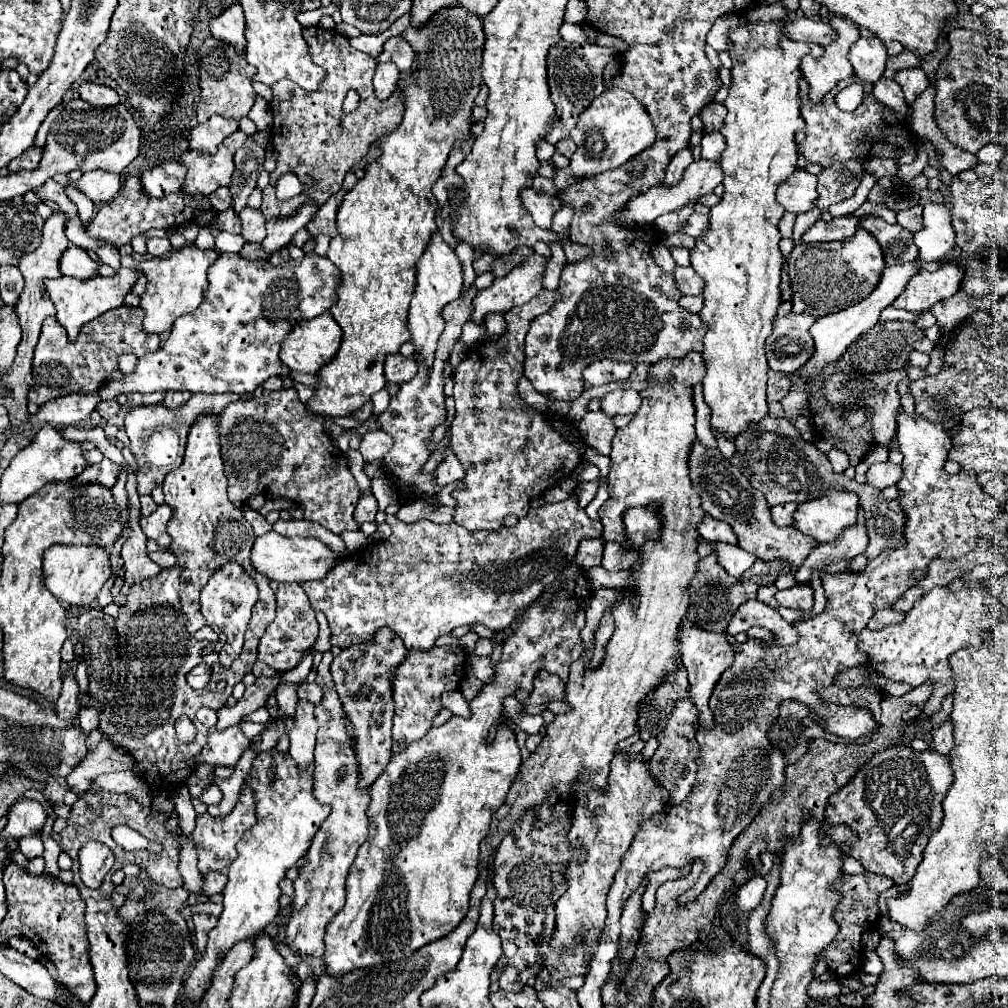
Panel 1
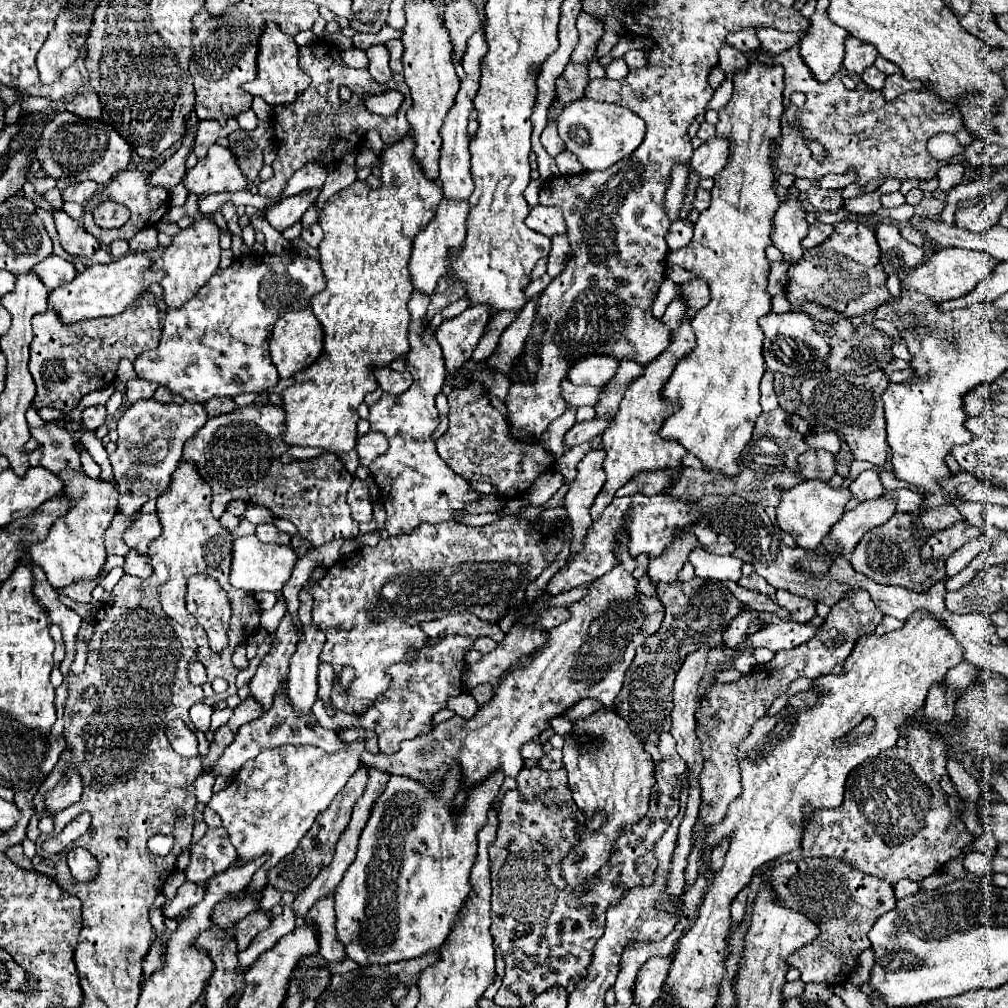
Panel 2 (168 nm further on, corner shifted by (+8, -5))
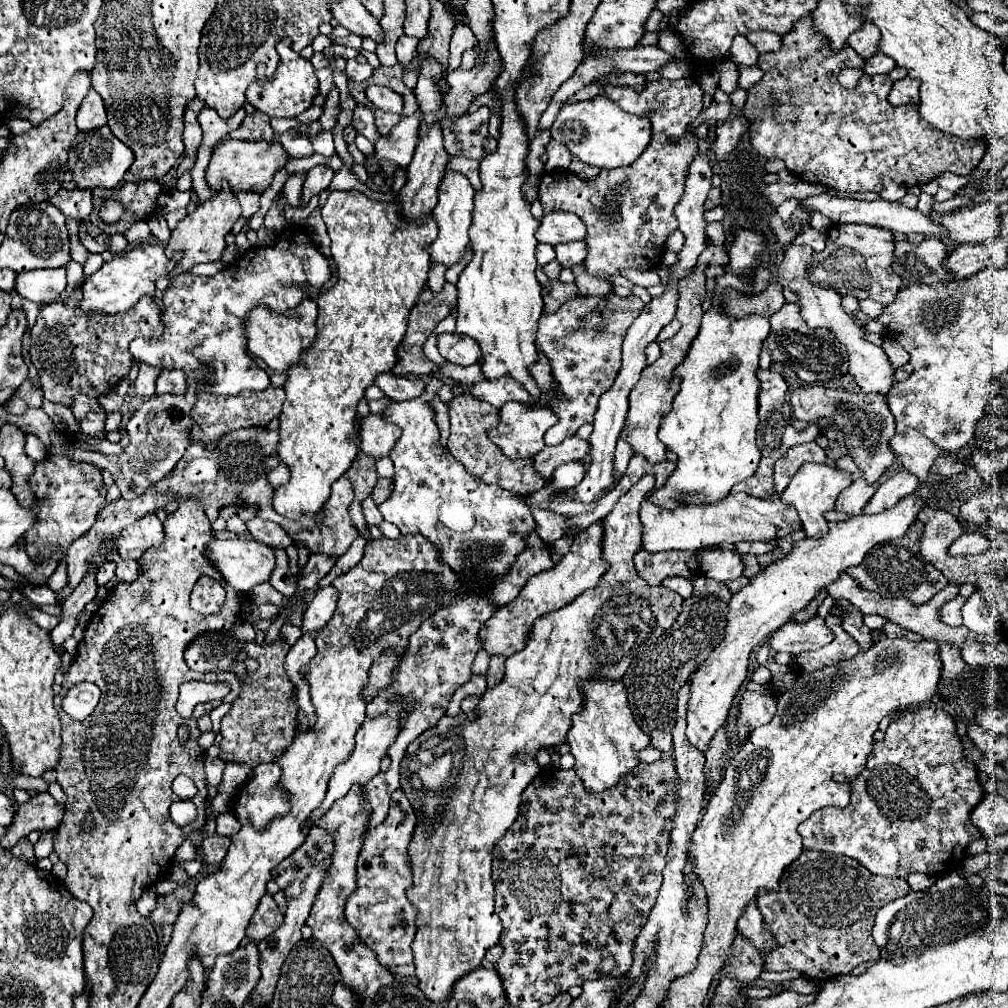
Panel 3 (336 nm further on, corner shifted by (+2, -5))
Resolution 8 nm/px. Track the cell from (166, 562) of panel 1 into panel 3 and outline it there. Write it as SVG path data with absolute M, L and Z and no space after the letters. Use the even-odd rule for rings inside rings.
M112 555L112 561L116 563L116 577L118 581L134 581L140 577L140 563L138 561L126 561L120 559L120 555Z

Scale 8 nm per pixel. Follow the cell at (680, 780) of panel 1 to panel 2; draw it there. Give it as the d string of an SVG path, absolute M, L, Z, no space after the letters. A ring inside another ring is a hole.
M670 733L660 735L658 749L662 761L654 769L656 783L650 793L648 813L630 829L624 829L608 863L598 871L598 877L590 879L588 889L580 895L564 881L560 863L572 847L578 845L578 827L584 825L588 831L598 831L604 825L606 815L598 813L594 817L586 817L576 807L564 769L524 769L518 775L518 787L514 791L506 791L502 797L498 835L488 847L492 871L494 947L502 951L506 961L502 985L494 997L496 1005L526 1007L536 995L550 987L580 983L586 977L594 945L604 933L606 909L620 903L626 891L654 881L658 867L654 843L678 815L682 773L686 771L686 763L682 763L682 757L676 753L676 743ZM560 815L570 815L570 821L560 823ZM580 907L584 911L576 913ZM566 959L570 959L570 963Z

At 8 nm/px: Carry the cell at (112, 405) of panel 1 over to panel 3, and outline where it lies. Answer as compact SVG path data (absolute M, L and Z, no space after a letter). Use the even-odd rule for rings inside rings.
M76 395L74 397L74 405L72 405L72 413L74 413L74 417L78 419L78 421L82 421L88 413L104 413L104 409L102 409L102 405L96 401L96 399L90 399L88 395Z

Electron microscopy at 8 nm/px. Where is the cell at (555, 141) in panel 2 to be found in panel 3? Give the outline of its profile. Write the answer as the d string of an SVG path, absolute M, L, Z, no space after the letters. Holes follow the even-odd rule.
M550 139L550 143L546 145L546 171L556 171L556 169L568 169L570 161L572 161L572 153L568 151L568 147L562 147L562 143L556 143L554 139Z

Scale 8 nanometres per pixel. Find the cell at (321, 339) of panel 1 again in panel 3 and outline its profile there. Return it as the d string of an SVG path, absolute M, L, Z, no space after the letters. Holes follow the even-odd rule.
M304 299L300 305L296 305L294 309L288 309L282 315L270 313L262 305L252 309L250 319L246 323L248 351L252 351L256 357L260 357L274 373L290 371L290 367L300 363L300 355L316 341L316 335L318 335L316 315L318 315L318 307L310 299Z

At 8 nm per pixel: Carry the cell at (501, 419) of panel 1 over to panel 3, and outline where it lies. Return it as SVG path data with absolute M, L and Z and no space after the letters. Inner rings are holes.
M470 393L454 397L448 403L448 407L450 407L450 423L452 423L448 451L456 461L460 461L464 465L464 469L470 475L480 477L484 483L496 483L502 489L508 489L518 495L530 495L534 491L540 491L546 485L546 481L538 475L538 471L534 471L534 459L508 459L506 455L502 455L500 447L496 447L488 439L488 435L486 435L488 429L492 429L492 427L496 427L496 423L500 423L496 407L472 397Z

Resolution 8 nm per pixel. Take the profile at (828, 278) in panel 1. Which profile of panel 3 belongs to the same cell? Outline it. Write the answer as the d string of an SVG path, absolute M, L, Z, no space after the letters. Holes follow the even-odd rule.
M832 225L832 231L826 239L826 249L822 253L812 255L812 265L808 269L808 277L812 283L824 283L824 287L832 287L838 295L852 295L858 301L872 299L886 307L896 299L900 291L902 279L892 271L892 253L894 253L894 235L882 227L870 225ZM860 257L864 263L860 263ZM866 269L870 277L866 277Z

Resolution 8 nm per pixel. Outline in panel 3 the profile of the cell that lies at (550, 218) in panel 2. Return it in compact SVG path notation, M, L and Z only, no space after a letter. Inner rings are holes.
M552 211L542 217L540 229L536 231L536 239L540 243L566 243L566 241L580 241L586 237L584 223L566 211Z

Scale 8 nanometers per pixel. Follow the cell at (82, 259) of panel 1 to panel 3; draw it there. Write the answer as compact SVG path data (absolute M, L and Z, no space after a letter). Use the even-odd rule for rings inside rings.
M32 269L16 277L16 291L30 301L50 303L66 289L66 269Z

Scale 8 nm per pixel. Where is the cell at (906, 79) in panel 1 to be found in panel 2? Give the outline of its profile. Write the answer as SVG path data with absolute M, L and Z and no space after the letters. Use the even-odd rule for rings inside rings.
M896 73L896 75L886 77L886 83L882 87L882 95L884 95L884 99L892 101L894 97L898 97L898 95L902 95L906 91L920 91L920 89L922 89L922 83L906 81L900 73Z

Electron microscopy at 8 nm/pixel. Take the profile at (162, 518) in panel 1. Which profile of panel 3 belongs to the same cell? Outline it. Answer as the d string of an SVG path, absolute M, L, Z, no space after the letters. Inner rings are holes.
M152 513L152 515L140 517L132 525L124 527L120 537L116 539L116 547L118 547L118 553L122 555L122 559L140 559L140 555L148 547L162 543L162 539L164 539L162 521Z

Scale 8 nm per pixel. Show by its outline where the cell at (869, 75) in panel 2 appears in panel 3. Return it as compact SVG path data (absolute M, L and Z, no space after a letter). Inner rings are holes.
M878 51L872 59L866 61L864 73L868 73L868 75L886 75L886 73L890 73L894 67L896 67L896 63L894 63L892 59L888 59L884 53Z

